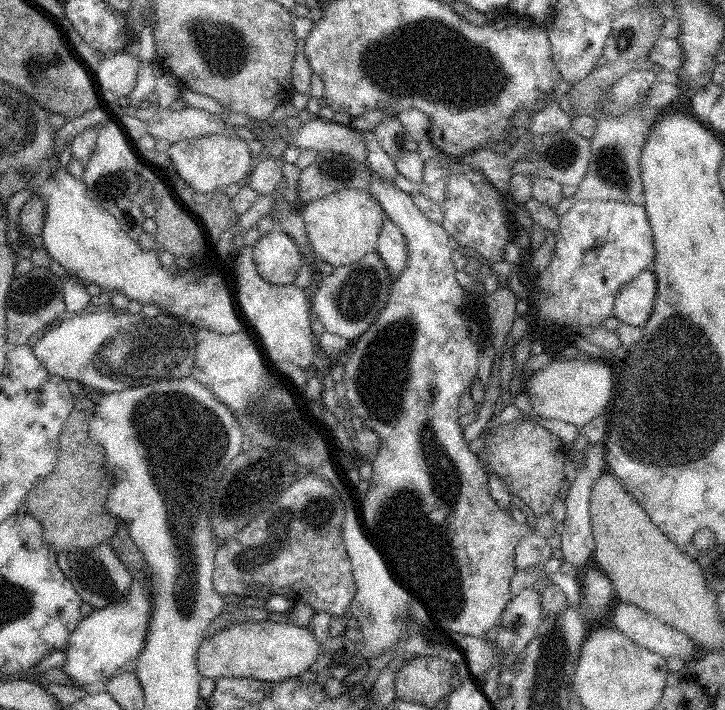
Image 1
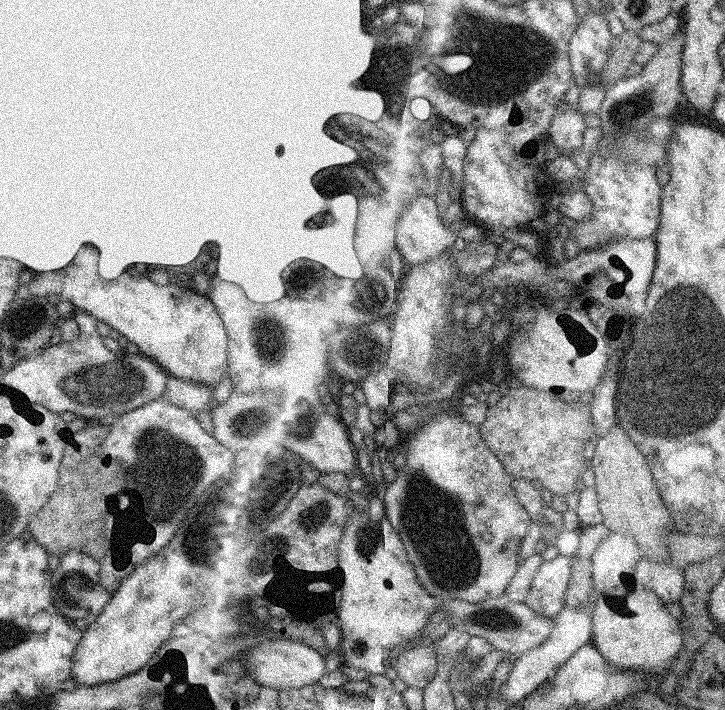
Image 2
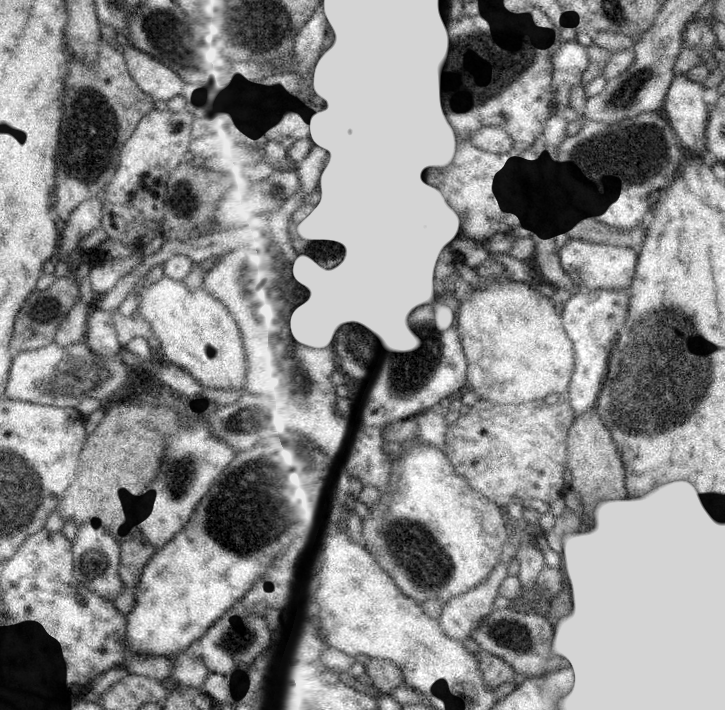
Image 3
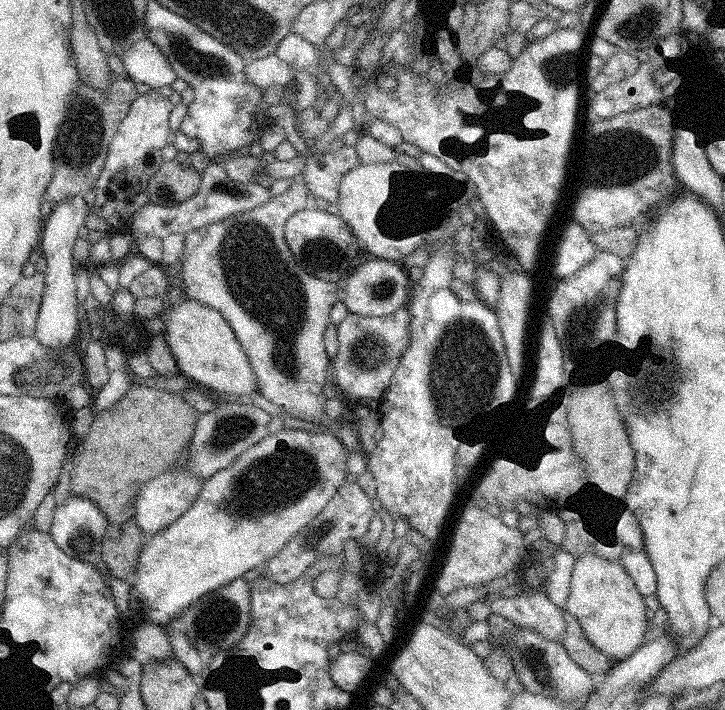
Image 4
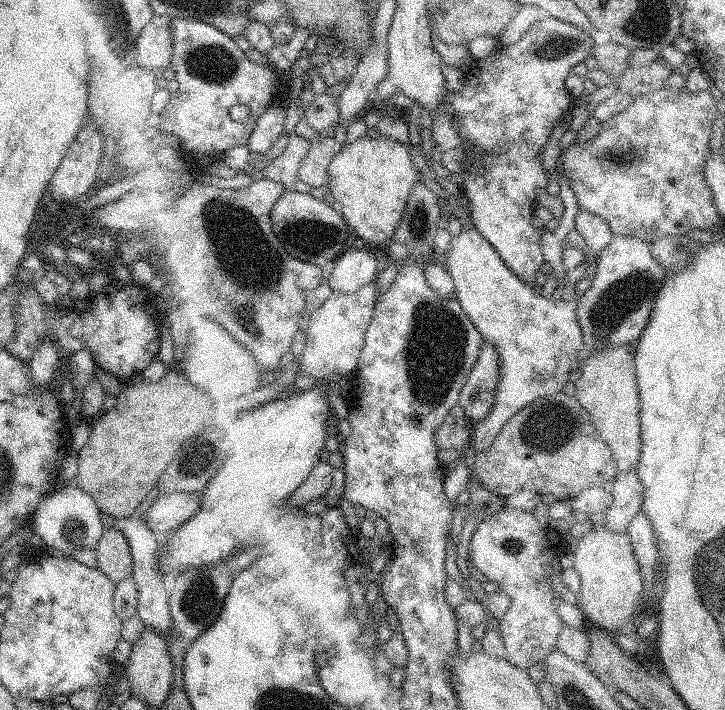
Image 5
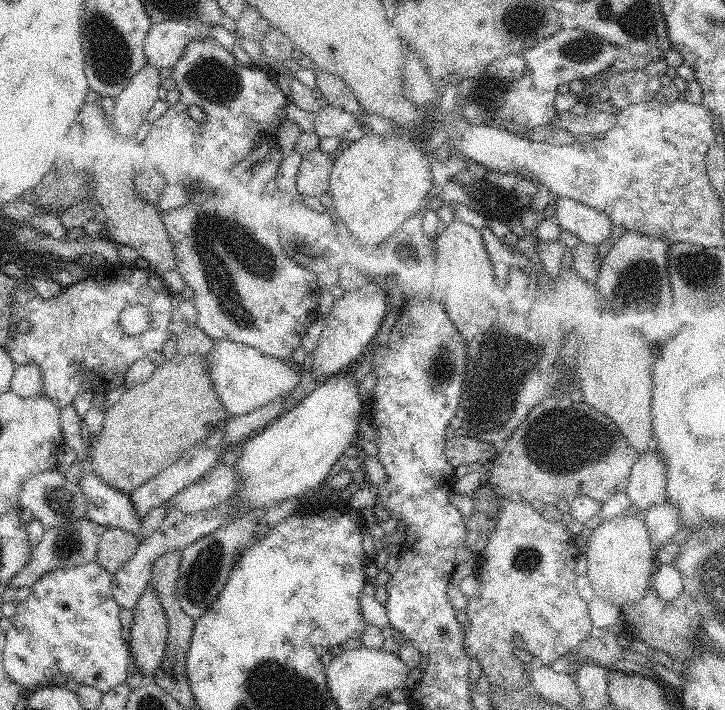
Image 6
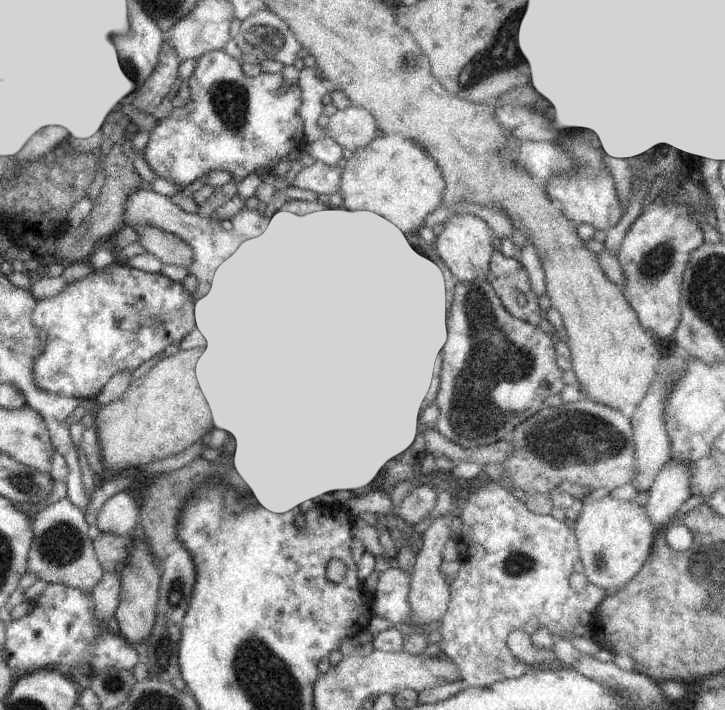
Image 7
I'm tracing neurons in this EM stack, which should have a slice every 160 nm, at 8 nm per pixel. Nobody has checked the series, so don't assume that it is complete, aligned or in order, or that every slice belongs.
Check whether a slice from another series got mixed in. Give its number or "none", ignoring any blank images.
none

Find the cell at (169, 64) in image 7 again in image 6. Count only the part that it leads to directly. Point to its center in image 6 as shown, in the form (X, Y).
(132, 105)

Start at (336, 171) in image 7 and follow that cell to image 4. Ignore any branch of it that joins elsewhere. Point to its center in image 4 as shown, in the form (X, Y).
(321, 175)

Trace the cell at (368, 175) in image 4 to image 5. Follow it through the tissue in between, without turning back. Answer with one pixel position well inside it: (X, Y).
(370, 178)

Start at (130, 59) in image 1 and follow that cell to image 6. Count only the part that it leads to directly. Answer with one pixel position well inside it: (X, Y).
(165, 44)

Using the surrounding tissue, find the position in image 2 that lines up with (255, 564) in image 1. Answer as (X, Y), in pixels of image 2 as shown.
(243, 575)

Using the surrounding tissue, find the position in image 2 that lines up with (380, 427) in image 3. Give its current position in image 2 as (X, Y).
(410, 419)

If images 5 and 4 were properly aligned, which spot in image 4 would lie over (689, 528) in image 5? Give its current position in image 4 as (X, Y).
(685, 534)

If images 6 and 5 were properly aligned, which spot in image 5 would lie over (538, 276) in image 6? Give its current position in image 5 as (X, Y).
(541, 267)

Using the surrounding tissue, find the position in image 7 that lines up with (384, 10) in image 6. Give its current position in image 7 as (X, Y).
(390, 12)

